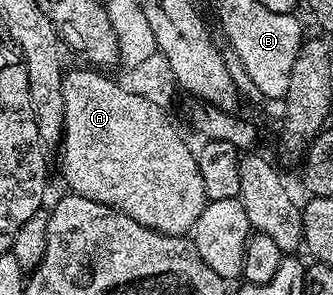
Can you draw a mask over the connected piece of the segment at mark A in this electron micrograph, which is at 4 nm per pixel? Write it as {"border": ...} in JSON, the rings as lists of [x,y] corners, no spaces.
{"border":[[[83,68],[84,70],[69,69],[64,76],[62,84],[62,104],[64,105],[64,136],[62,139],[62,151],[60,162],[64,165],[64,182],[68,185],[67,189],[71,193],[89,198],[95,202],[101,202],[112,207],[113,210],[121,210],[124,214],[129,214],[134,220],[138,220],[138,224],[142,224],[151,230],[157,230],[163,234],[179,234],[187,235],[191,231],[192,226],[198,220],[198,216],[202,212],[202,208],[207,204],[206,188],[202,188],[202,172],[198,172],[198,164],[196,163],[196,154],[194,150],[188,147],[186,139],[180,135],[178,127],[172,123],[172,118],[165,107],[154,104],[153,101],[146,100],[145,97],[136,96],[132,92],[125,89],[123,85],[118,84],[112,78],[103,78],[101,71],[96,68]]]}

